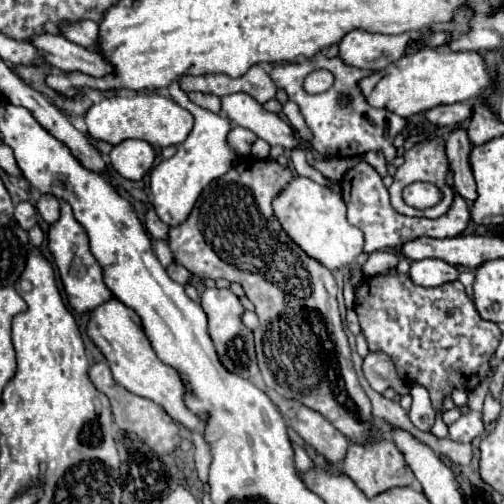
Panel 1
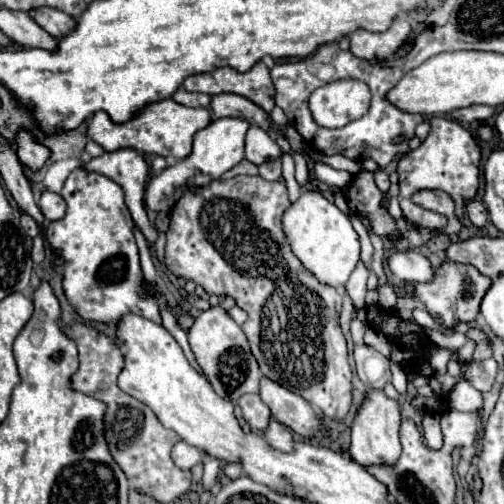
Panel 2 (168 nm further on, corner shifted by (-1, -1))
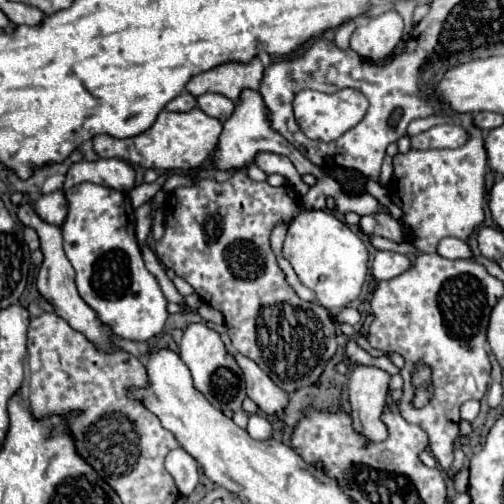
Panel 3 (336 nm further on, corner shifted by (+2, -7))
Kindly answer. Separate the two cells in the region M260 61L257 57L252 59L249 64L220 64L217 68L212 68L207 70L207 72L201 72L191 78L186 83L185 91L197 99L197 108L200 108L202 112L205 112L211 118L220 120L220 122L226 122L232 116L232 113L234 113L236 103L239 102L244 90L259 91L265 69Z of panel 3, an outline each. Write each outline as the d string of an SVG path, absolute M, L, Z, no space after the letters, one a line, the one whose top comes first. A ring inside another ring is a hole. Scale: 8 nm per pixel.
M254 58L249 64L220 64L217 68L201 72L186 83L185 91L198 99L206 93L222 94L232 102L239 102L244 90L259 91L265 67Z
M202 94L202 96L198 96L197 102L197 108L200 108L202 112L205 112L211 118L220 120L220 122L226 122L236 109L236 103L222 94Z

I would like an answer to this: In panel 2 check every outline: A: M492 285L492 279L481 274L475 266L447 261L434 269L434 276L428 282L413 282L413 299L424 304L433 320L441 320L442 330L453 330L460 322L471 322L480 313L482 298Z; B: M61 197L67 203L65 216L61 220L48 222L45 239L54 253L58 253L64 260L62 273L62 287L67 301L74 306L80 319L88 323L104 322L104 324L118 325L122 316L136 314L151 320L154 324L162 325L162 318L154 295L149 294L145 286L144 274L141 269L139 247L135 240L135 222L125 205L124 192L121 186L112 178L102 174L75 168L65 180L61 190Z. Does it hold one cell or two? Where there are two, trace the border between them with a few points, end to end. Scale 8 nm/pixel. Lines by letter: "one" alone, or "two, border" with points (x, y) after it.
A: one
B: one

